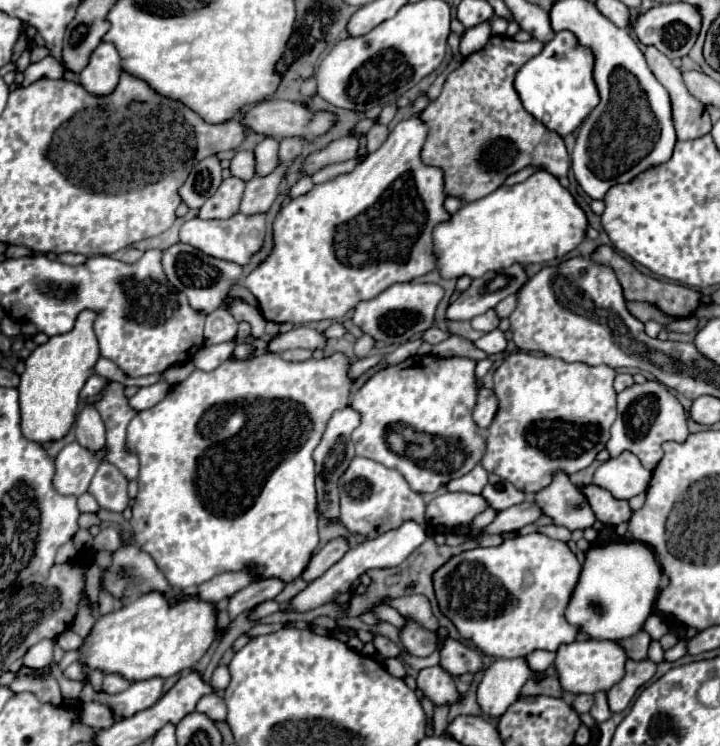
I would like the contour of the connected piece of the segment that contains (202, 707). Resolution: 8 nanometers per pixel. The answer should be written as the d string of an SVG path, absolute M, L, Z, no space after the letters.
M215 693L205 695L199 703L197 703L197 711L209 715L213 721L225 721L227 719L227 707L223 703L223 699Z

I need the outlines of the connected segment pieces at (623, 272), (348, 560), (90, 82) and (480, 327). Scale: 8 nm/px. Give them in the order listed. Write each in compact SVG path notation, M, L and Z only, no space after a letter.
M601 245L597 247L591 257L589 257L593 263L597 265L603 265L603 267L609 267L615 271L615 277L617 281L621 283L623 287L623 295L625 295L625 301L641 301L641 303L651 303L655 307L659 307L665 315L669 317L691 317L699 307L701 307L701 293L699 291L693 291L689 287L683 287L683 285L675 285L675 283L669 283L669 281L661 281L657 277L647 277L645 273L641 273L631 261L627 261L621 253L617 253L611 245Z
M407 521L403 523L399 529L393 529L393 531L387 531L383 535L379 535L377 539L369 539L369 541L363 541L359 543L357 547L349 549L325 575L321 575L319 579L311 581L301 593L297 593L293 599L289 599L287 603L287 611L295 611L295 613L307 613L323 603L329 603L329 601L335 601L341 593L349 591L351 585L359 579L359 575L363 575L367 569L375 569L375 567L395 567L399 565L403 559L407 559L407 555L411 551L415 551L423 541L427 539L427 533L425 533L425 527L423 525L417 525L413 521Z
M99 43L93 49L87 67L77 75L77 81L93 95L107 95L119 81L119 65L121 59L117 59L113 43Z
M489 309L487 313L473 317L473 319L471 319L471 327L473 327L473 329L477 329L477 331L483 331L483 333L487 333L487 331L493 331L493 329L497 329L499 321L501 321L501 319L497 317L497 313L495 313L493 309Z

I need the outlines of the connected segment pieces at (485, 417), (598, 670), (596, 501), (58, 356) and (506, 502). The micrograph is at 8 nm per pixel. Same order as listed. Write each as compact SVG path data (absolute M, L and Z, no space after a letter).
M481 387L481 389L479 389L479 395L477 395L477 407L475 407L475 411L473 411L475 423L477 423L481 429L487 429L487 427L493 423L497 411L499 411L499 403L497 403L497 397L495 397L493 389Z
M573 641L567 645L561 645L557 651L555 667L559 673L561 687L569 693L599 693L609 691L615 683L619 683L625 677L625 663L627 655L617 647L617 641Z
M583 485L581 491L587 497L593 513L597 515L597 519L601 523L619 525L619 523L627 521L633 515L633 509L631 509L629 501L625 501L625 499L613 499L613 495L609 495L609 491L605 491L601 487Z
M81 311L75 319L73 331L49 337L47 343L39 345L27 357L25 371L17 387L21 407L21 431L27 439L47 443L67 435L75 419L79 391L85 385L85 381L95 373L95 363L99 359L99 343L93 331L95 319L95 311Z
M489 475L489 483L485 485L485 489L481 491L481 495L489 501L489 505L497 511L503 511L511 505L523 503L525 499L529 499L525 493L521 493L519 489L515 489L509 481L501 479L499 475Z

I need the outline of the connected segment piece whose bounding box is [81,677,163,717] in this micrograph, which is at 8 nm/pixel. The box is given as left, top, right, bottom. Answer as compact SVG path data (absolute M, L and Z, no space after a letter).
M153 677L133 683L129 689L117 695L101 695L91 685L85 685L81 691L81 701L103 701L109 705L115 717L133 717L135 713L151 707L163 695L163 679Z

